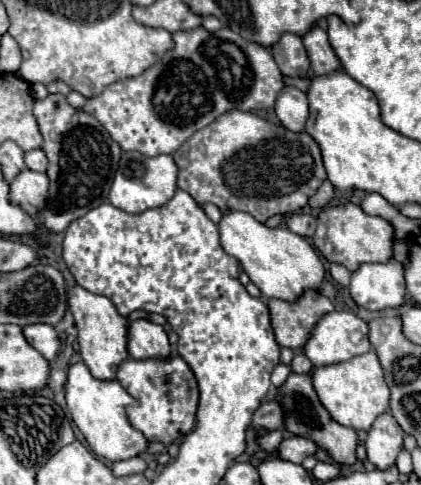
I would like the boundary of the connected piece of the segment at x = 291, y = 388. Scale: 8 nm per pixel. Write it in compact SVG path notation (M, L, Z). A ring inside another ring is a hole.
M290 373L288 379L284 381L282 387L274 389L272 399L276 399L284 411L284 427L286 431L290 431L292 435L300 435L300 437L310 437L312 441L316 441L322 449L326 449L330 453L330 457L336 463L342 465L352 465L356 461L356 445L358 445L358 437L356 431L350 427L340 425L338 421L334 421L330 417L330 413L324 409L324 405L320 403L314 387L312 387L312 379L310 375L302 373Z

